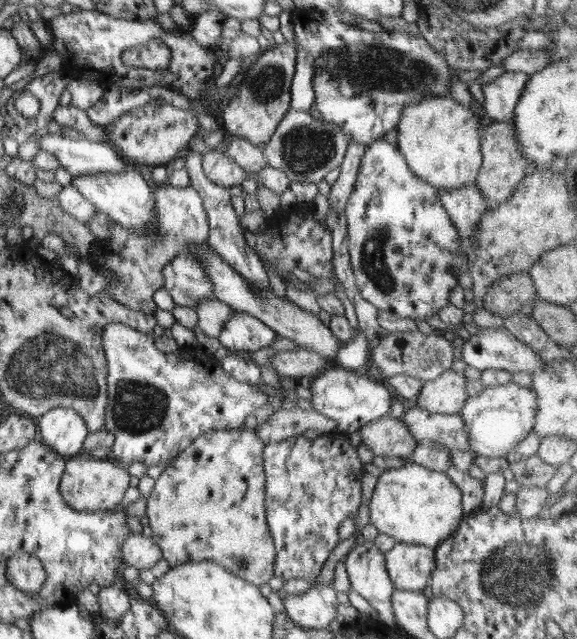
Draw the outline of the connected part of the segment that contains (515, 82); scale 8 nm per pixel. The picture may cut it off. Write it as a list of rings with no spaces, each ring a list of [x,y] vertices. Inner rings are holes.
[[[504,72],[482,86],[484,110],[489,118],[505,123],[515,118],[515,106],[530,76],[524,72]]]

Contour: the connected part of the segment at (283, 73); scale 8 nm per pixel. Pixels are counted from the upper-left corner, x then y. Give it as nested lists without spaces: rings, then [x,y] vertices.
[[[292,38],[276,44],[249,60],[241,74],[238,93],[222,112],[223,128],[229,137],[242,137],[261,147],[271,139],[280,121],[291,108],[291,82],[295,74],[296,48]]]

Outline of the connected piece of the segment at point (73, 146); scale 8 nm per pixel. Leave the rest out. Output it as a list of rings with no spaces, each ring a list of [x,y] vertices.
[[[48,132],[40,138],[39,150],[55,154],[61,166],[73,176],[127,170],[124,158],[107,141],[92,142],[83,137],[74,140]]]

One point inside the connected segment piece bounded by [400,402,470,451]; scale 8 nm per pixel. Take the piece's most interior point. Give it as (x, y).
(448, 430)

